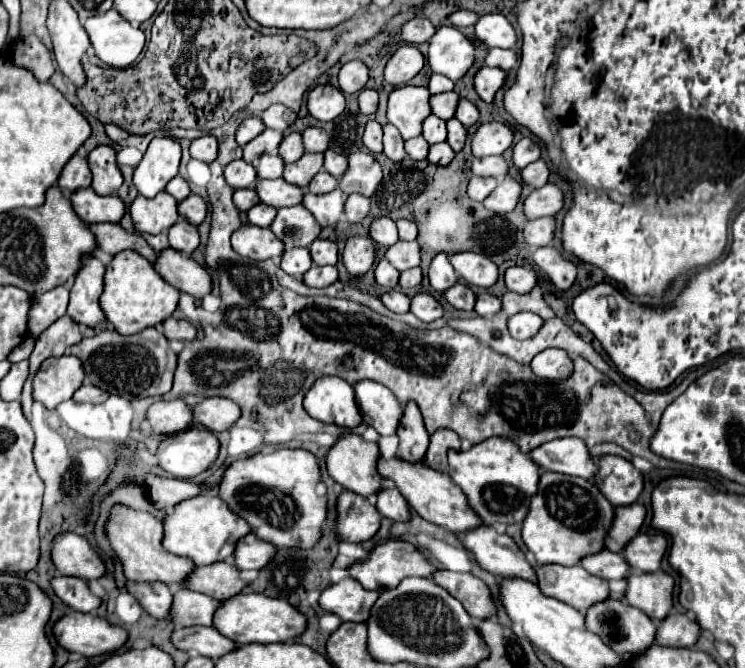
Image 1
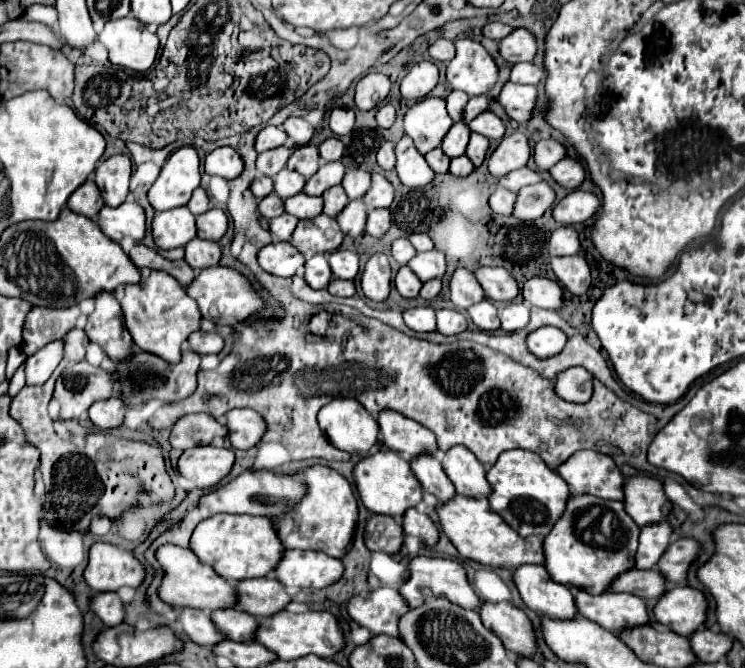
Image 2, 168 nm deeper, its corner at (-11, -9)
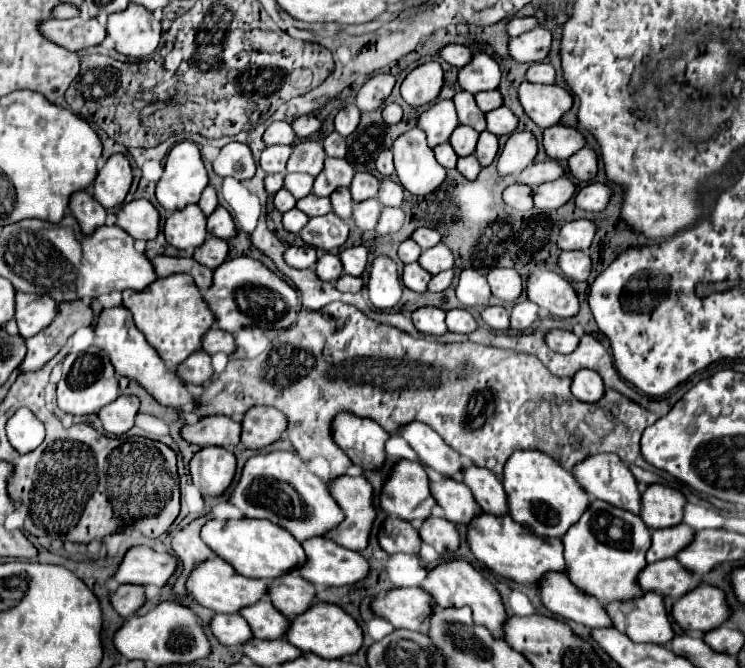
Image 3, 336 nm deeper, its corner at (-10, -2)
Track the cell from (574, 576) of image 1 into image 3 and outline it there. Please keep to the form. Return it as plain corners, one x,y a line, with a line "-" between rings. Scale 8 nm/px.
644,592
644,596
634,600
634,608
630,612
622,610
624,602
606,604
606,612
612,620
612,626
634,642
654,642
666,644
670,636
674,636
662,596
656,592

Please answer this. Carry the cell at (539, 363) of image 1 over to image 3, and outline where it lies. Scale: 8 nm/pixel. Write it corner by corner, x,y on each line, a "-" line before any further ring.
584,368
572,376
570,392
582,402
598,402
598,398
604,394
604,382
594,370

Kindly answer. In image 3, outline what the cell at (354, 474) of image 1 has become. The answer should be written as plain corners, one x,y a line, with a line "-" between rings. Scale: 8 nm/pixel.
398,460
380,492
380,508
402,520
426,520
434,498
428,490
428,474
420,462

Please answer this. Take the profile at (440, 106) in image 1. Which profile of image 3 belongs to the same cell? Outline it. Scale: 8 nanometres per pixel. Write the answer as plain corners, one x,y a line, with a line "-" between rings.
490,90
490,92
478,92
476,96
476,104
482,112
490,112
494,108
498,108
502,104
502,96
498,90

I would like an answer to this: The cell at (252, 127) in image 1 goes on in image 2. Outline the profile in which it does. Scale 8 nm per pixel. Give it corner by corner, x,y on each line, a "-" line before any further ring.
267,125
259,135
257,135
257,141
255,141
255,149
257,153
261,151
267,151
267,149
275,149
275,147
281,147
285,145
287,141
287,133
279,127
273,127
273,125

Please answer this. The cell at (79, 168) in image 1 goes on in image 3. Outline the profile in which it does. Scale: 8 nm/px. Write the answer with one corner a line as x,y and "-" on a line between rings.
78,190
70,196
70,212
76,216
82,232
96,230
106,222
106,208
98,202
94,202
92,194
88,190

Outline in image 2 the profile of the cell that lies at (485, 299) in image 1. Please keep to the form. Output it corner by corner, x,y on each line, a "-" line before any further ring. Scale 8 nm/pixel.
509,303
499,309
499,319
503,331
513,333
525,329
529,323
529,307
525,303

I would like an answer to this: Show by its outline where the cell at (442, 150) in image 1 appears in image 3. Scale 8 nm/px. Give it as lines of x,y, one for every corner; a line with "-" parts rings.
470,154
470,156
458,158
456,170
458,170
462,176
466,176
468,180
474,180
474,178
478,176
478,172
480,172
480,164
478,164
478,160
474,158
474,154

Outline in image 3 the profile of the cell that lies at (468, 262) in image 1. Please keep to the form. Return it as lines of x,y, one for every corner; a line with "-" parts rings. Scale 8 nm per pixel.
494,268
488,274
488,284
492,288
492,294
504,302
512,302
522,292
522,278
516,270
508,268

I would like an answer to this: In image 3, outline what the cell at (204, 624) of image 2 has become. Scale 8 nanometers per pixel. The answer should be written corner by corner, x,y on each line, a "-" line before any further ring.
214,614
208,628
222,644
242,646
242,642
252,638
248,622
238,614

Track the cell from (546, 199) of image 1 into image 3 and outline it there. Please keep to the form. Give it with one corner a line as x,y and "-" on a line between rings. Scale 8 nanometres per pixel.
590,182
576,192
574,206
586,212
600,212
606,208
608,200
610,200
610,188
606,184

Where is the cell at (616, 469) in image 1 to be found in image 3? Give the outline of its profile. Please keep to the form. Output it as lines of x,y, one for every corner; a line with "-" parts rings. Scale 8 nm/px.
650,484
642,494
640,518
650,530
676,526
682,522
684,504
686,498
680,490
664,484

